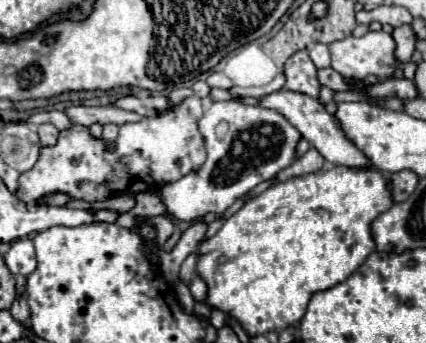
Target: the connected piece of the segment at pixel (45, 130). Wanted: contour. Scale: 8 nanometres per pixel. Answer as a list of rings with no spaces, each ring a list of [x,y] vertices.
[[[42,124],[38,128],[38,134],[40,134],[40,144],[42,146],[54,146],[58,142],[58,130],[52,126],[52,124]]]

